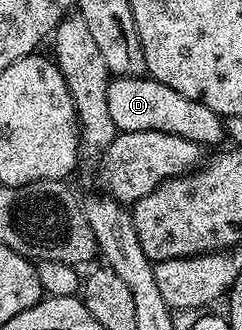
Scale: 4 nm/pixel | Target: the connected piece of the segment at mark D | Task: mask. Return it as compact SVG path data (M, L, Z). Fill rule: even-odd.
M119 76L109 81L107 90L107 107L111 109L111 122L115 122L118 133L129 131L163 131L167 134L178 135L180 138L190 139L200 146L217 144L226 139L226 129L222 117L215 114L215 110L207 110L199 102L191 98L183 98L179 90L171 90L171 86L163 86L163 82L144 76Z

